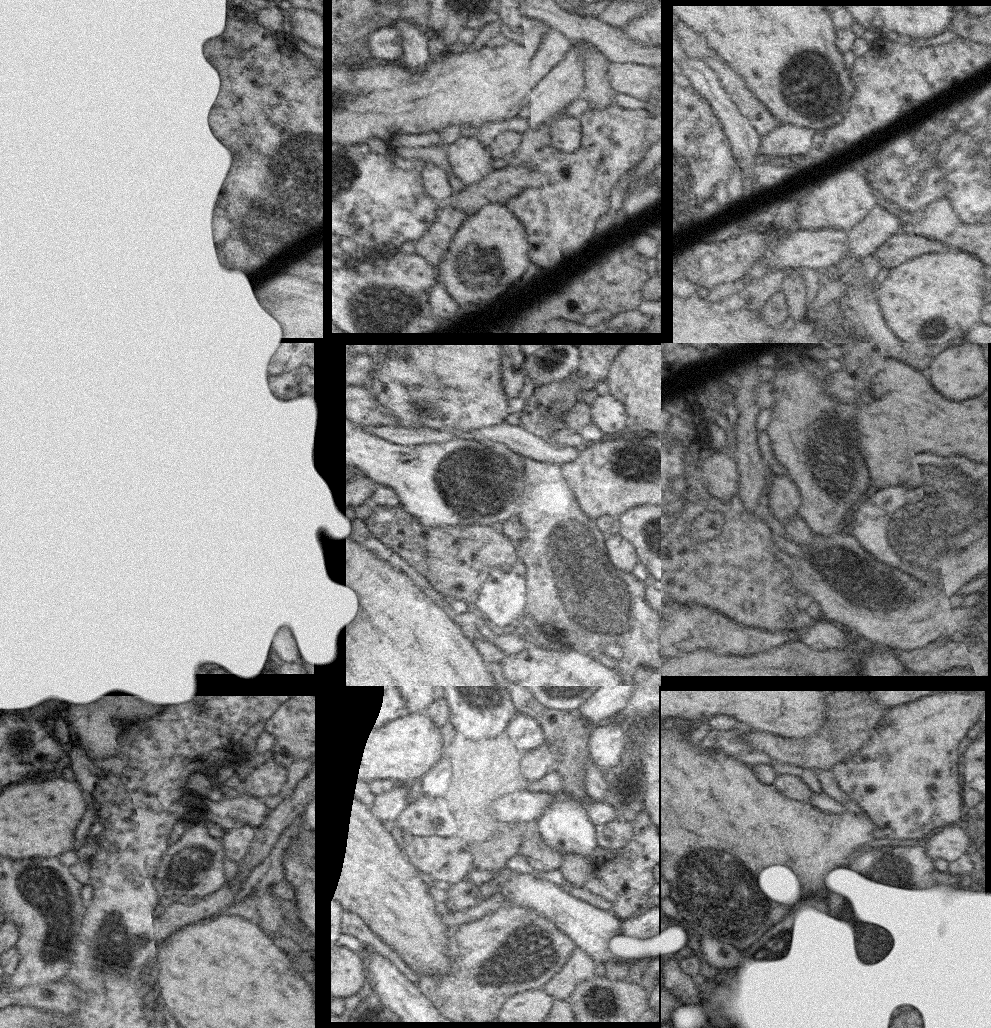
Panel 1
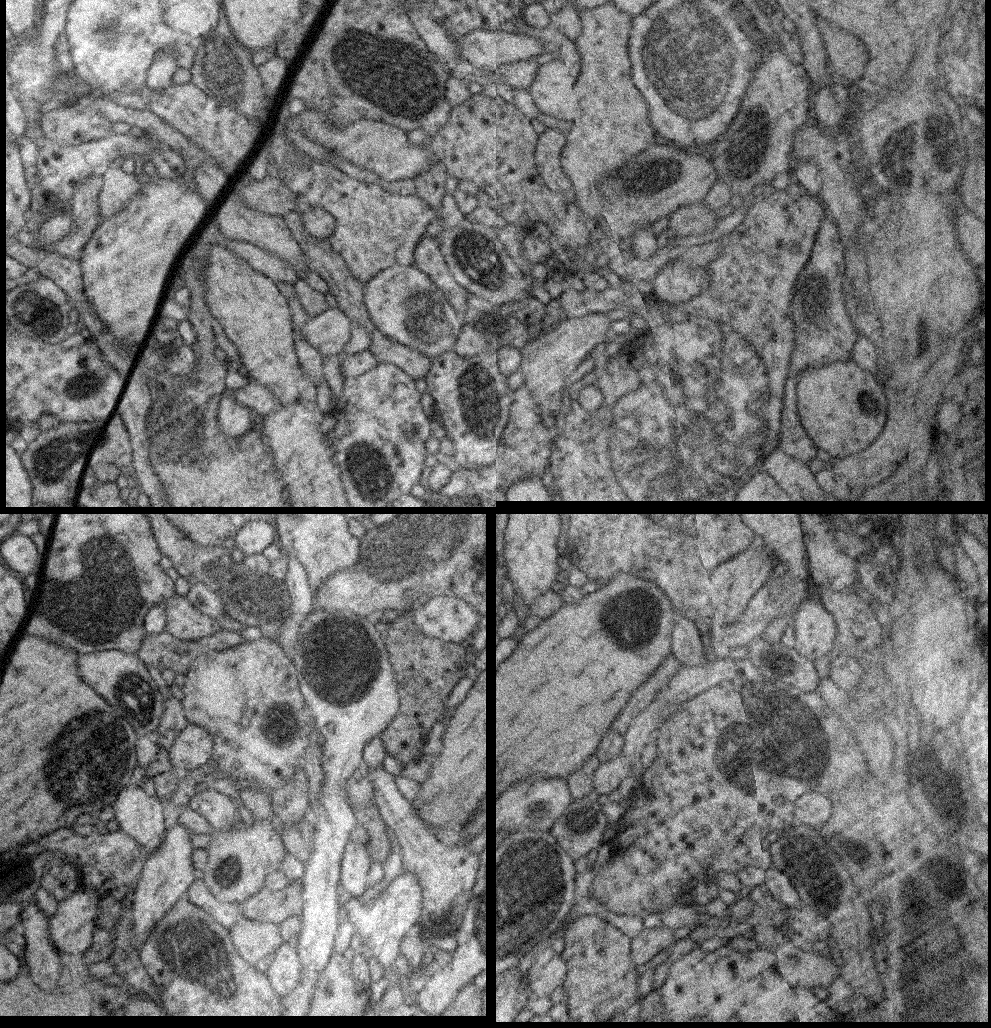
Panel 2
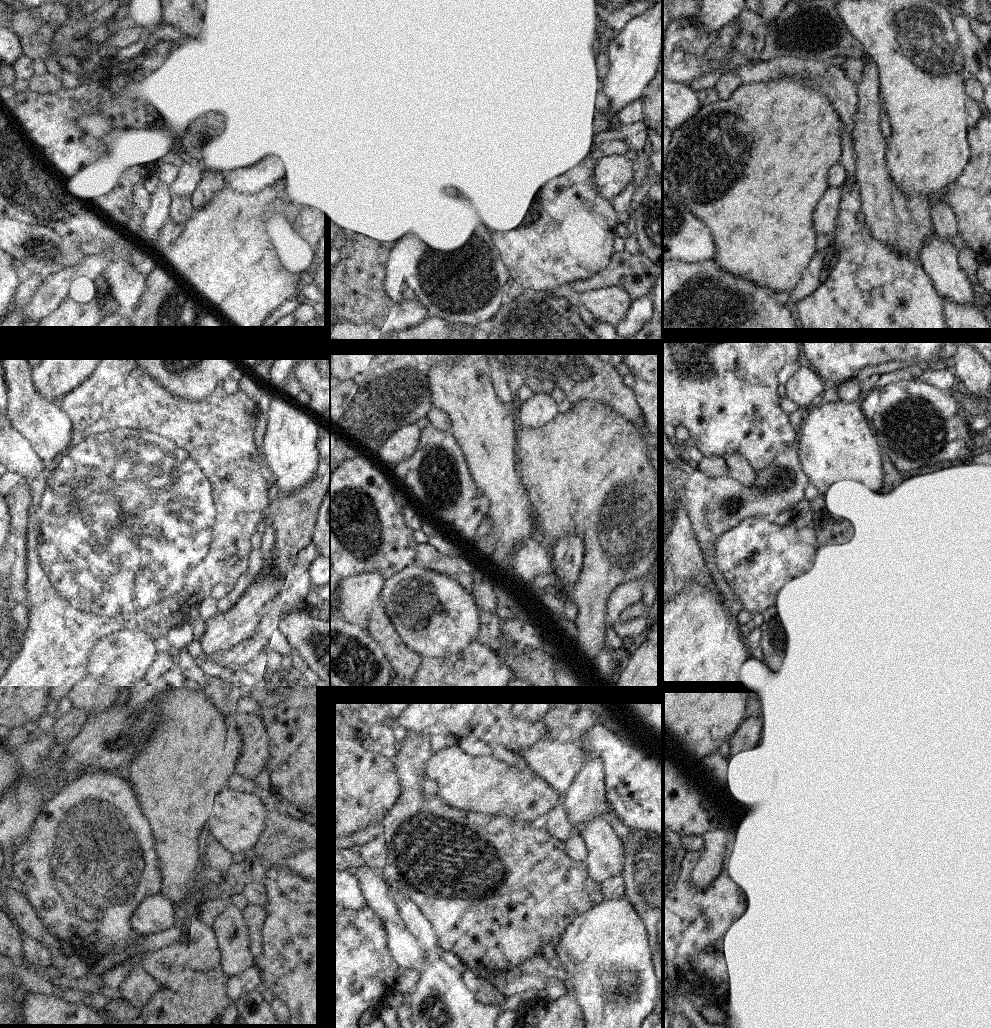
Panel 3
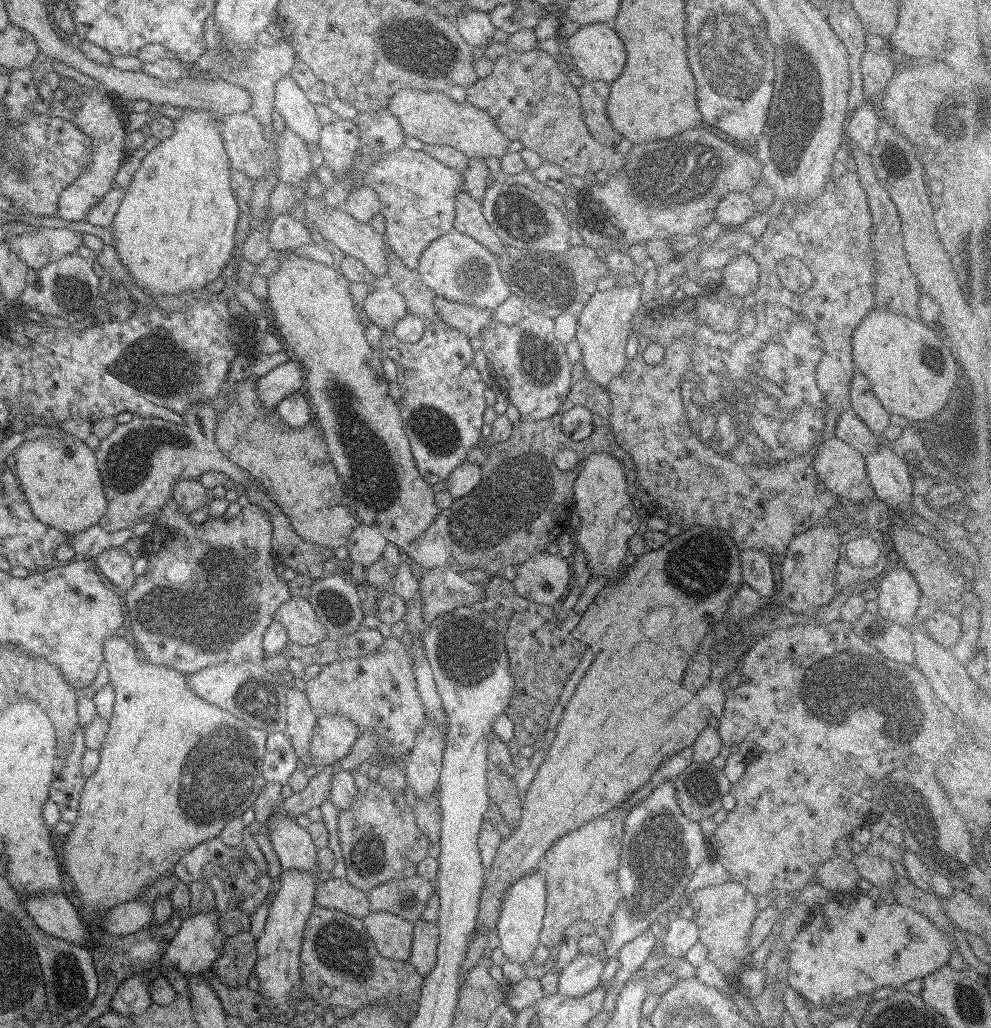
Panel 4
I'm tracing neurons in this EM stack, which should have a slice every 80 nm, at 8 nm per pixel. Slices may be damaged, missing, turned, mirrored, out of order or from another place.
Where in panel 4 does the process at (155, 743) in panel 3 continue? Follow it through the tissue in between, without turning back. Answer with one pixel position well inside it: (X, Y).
(655, 98)

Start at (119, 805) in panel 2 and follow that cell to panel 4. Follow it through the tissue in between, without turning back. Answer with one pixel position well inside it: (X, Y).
(294, 845)

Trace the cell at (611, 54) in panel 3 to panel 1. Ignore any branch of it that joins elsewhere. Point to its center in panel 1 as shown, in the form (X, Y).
(596, 932)

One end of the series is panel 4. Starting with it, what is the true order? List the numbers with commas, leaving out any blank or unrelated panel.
4, 1, 2, 3

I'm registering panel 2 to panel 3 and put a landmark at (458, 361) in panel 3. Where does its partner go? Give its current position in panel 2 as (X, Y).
(336, 583)

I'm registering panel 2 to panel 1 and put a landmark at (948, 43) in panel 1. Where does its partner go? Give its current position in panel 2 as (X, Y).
(555, 488)

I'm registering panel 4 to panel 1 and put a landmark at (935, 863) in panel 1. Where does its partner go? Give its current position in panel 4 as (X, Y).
(137, 571)

